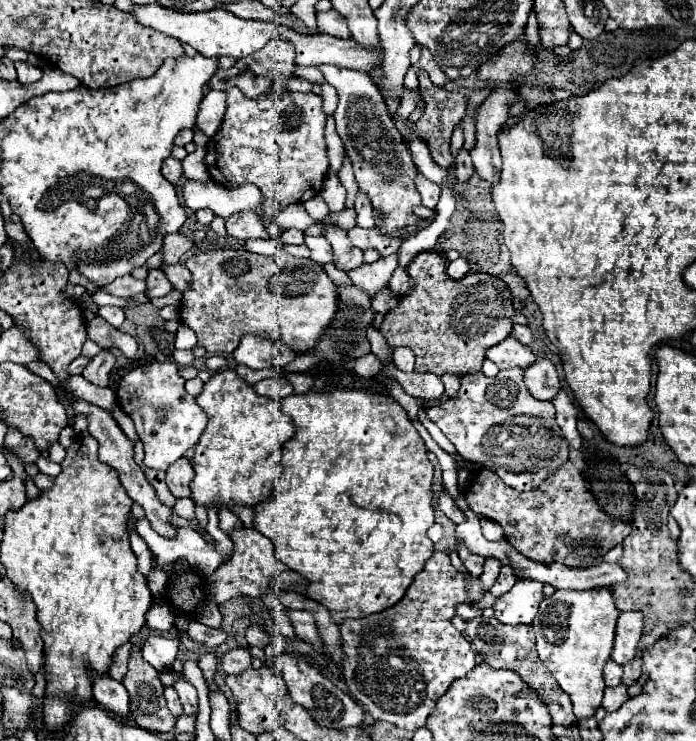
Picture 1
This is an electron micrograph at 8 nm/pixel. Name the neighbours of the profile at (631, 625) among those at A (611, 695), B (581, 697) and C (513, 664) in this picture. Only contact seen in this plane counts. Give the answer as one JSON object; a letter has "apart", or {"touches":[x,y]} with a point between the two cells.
{"A":"apart","B":{"touches":[614,635]},"C":"apart"}

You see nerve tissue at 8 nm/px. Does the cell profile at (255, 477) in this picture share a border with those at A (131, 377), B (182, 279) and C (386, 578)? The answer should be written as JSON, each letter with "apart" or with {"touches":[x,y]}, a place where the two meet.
{"A":{"touches":[206,422]},"B":"apart","C":{"touches":[280,453]}}

